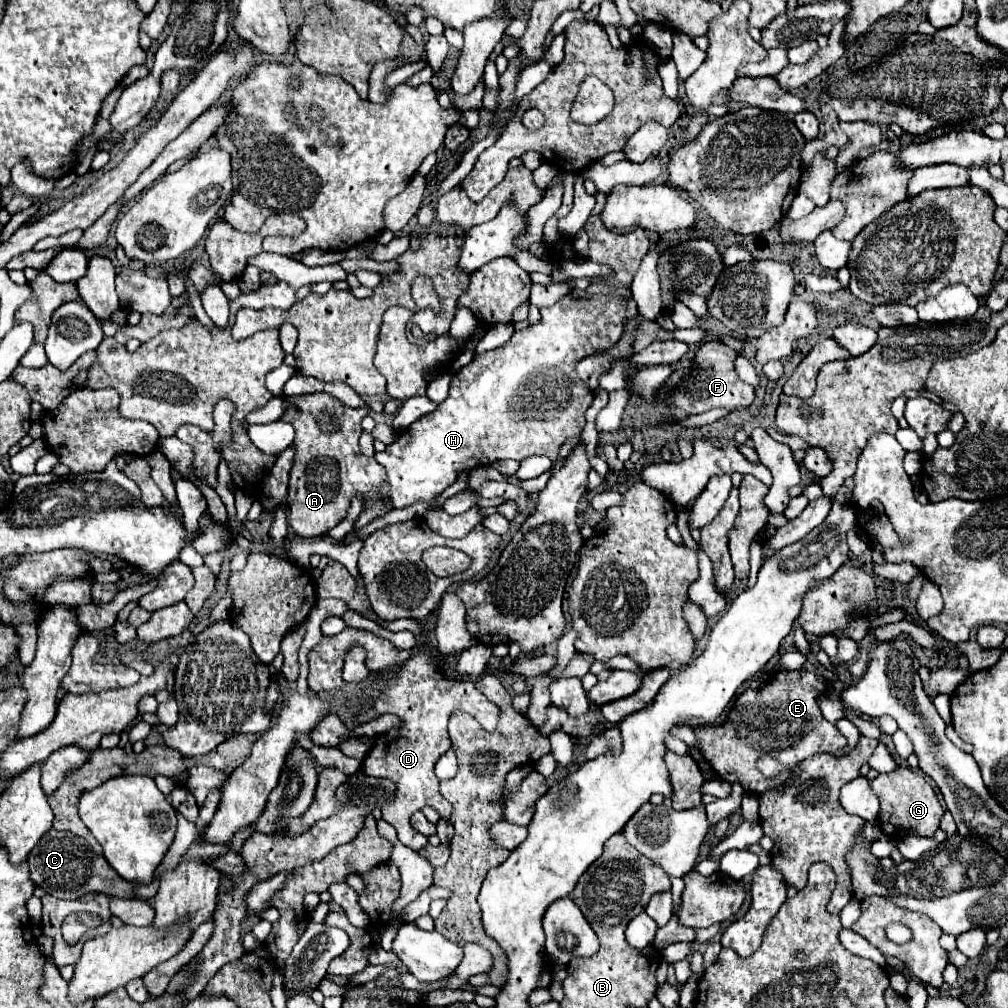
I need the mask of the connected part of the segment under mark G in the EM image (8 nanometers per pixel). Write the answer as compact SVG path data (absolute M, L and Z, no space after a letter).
M898 768L892 774L878 774L870 782L872 790L880 798L880 814L878 822L882 826L882 832L888 838L902 838L902 836L924 836L932 838L934 832L940 826L940 818L944 814L944 808L940 806L940 800L930 784L930 780L912 768Z

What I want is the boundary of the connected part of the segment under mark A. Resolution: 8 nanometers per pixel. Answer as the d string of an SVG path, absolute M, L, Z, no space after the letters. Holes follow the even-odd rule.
M314 392L314 394L300 394L300 396L284 396L286 408L280 420L290 422L296 430L296 438L292 442L292 448L296 450L292 470L290 470L290 486L288 486L288 522L293 530L306 539L318 538L326 535L326 530L340 524L350 508L350 500L354 496L368 496L378 486L378 506L366 506L356 518L354 528L362 528L374 518L384 516L388 510L392 510L390 498L388 498L388 480L382 466L360 452L358 438L362 434L362 418L370 414L368 408L346 408L340 404L338 398ZM320 408L328 408L338 424L340 430L334 434L320 432L316 424L316 414Z

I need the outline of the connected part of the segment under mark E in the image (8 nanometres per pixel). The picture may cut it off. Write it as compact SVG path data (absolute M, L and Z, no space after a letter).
M804 668L778 672L778 676L766 686L758 690L744 690L724 724L693 727L698 748L718 778L730 784L740 782L748 794L762 794L772 786L772 778L764 778L756 768L756 760L762 754L770 754L786 766L796 766L812 754L836 754L846 746L846 738L838 732L838 728L826 722L820 714L818 696L824 694L826 686L828 680L824 676Z

